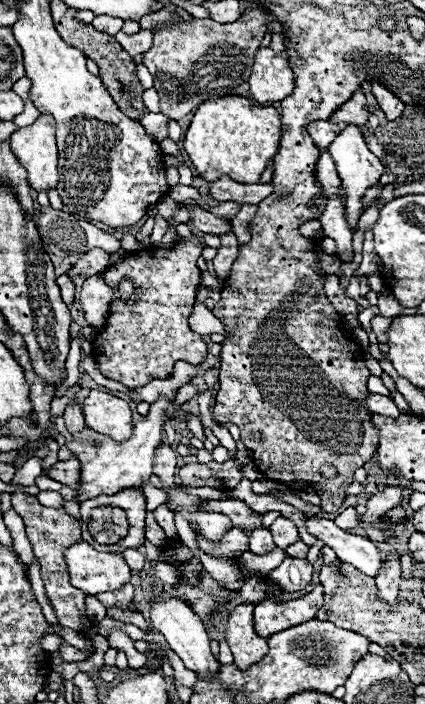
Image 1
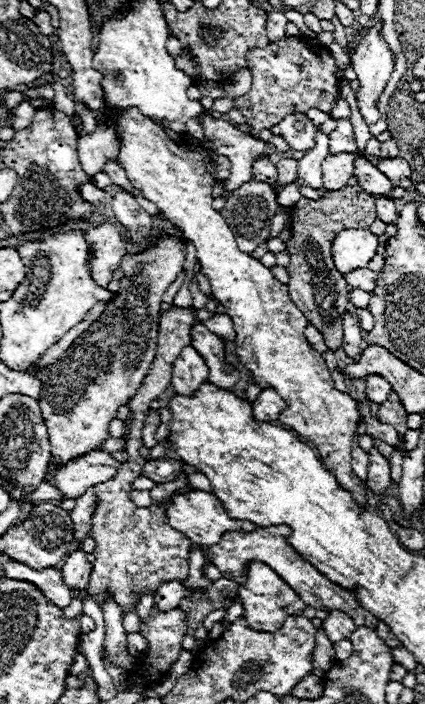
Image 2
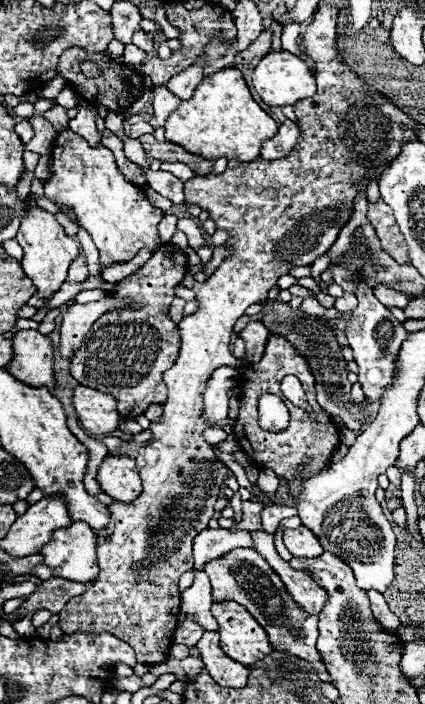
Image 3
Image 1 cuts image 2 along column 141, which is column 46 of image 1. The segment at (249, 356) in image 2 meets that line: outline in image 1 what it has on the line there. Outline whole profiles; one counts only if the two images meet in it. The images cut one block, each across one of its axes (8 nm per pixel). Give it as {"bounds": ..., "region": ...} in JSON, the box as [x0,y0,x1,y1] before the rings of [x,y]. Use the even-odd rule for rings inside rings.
{"bounds":[10,114,58,190],"region":[[[40,114],[32,126],[18,128],[10,136],[10,150],[28,172],[28,184],[34,190],[50,190],[58,184],[54,118]]]}

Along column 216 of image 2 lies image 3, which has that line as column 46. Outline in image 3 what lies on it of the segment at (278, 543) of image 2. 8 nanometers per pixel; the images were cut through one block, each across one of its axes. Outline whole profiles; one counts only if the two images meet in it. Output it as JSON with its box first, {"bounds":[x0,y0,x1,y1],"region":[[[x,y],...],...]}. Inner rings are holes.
{"bounds":[40,522,98,582],"region":[[[74,522],[68,528],[56,530],[40,554],[42,564],[52,570],[54,578],[90,582],[98,574],[96,534],[86,522]]]}

